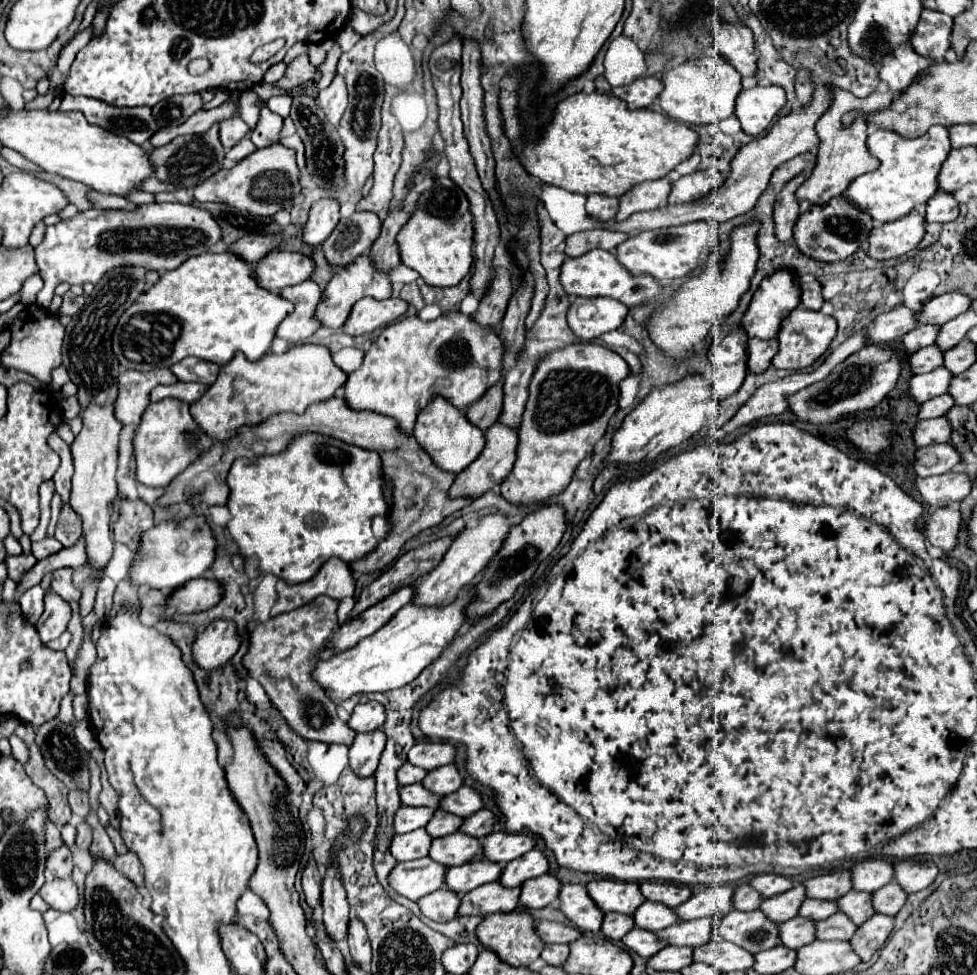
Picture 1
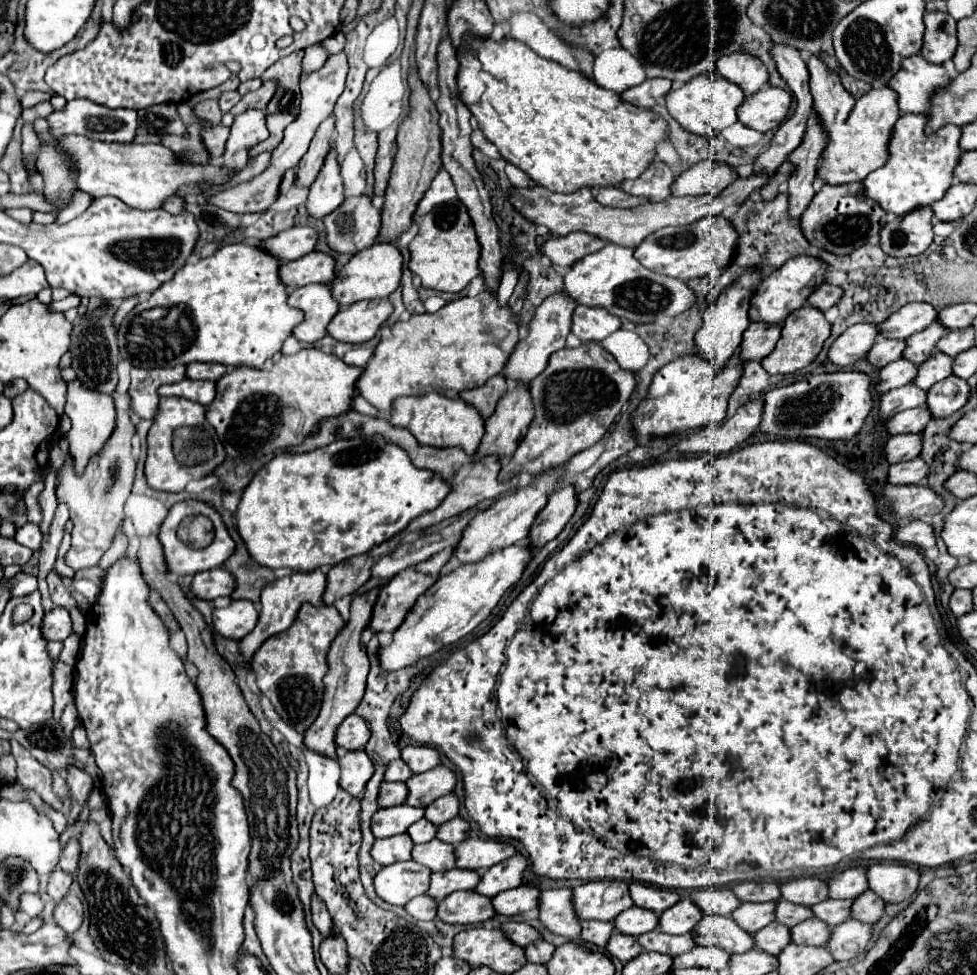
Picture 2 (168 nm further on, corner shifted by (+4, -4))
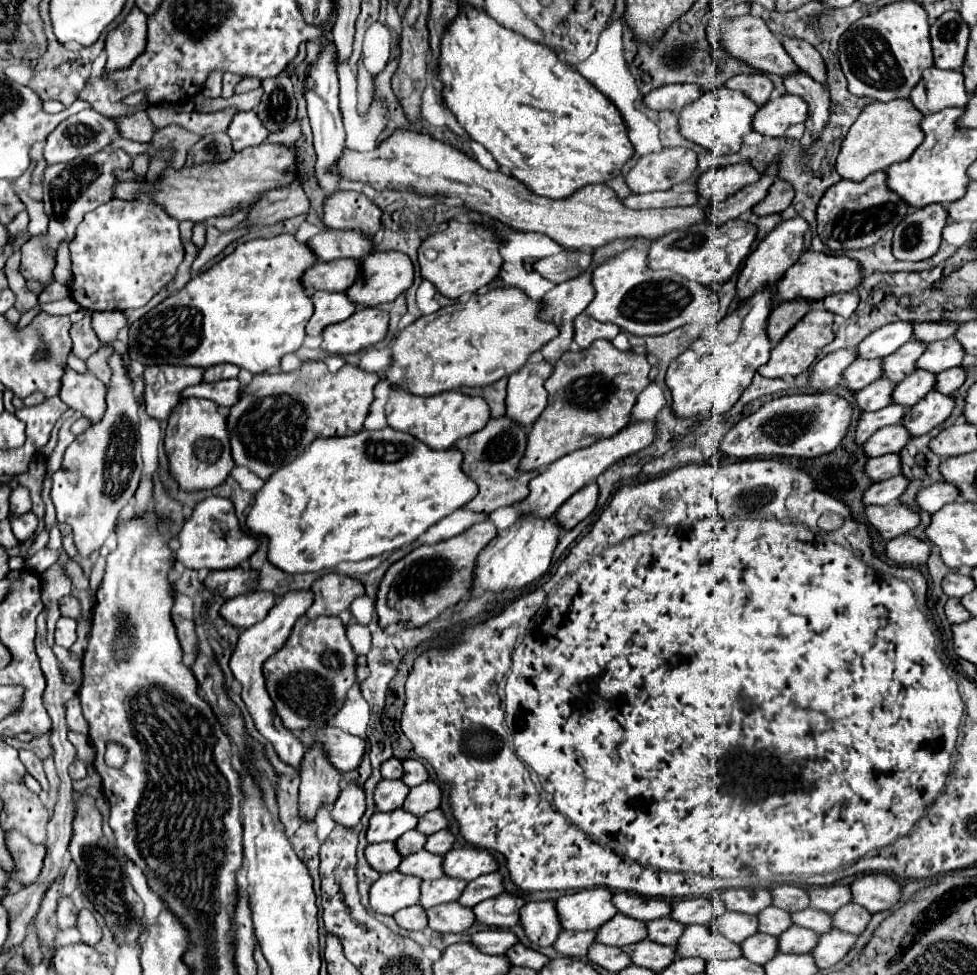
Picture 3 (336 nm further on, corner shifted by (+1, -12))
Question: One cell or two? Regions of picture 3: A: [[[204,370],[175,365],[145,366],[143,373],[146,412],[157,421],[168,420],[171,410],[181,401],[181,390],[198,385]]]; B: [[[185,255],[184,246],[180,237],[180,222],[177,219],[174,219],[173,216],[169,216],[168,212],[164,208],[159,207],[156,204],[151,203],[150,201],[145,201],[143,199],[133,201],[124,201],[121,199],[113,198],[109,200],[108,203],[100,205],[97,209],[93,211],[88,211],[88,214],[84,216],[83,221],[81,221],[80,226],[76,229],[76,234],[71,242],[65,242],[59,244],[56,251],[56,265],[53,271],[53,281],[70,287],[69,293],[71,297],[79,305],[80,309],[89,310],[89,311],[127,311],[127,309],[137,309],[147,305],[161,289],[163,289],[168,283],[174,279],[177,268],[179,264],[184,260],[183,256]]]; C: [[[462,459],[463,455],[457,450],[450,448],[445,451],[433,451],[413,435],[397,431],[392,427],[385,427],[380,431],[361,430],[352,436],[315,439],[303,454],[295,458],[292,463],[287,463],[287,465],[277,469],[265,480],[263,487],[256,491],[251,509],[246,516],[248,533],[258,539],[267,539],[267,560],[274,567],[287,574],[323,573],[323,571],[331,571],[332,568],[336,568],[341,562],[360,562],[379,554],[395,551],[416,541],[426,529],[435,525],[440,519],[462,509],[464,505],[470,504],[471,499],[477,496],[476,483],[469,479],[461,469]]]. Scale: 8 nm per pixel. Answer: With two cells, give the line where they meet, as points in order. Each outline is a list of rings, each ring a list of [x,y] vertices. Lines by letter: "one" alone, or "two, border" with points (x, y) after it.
A: one
B: two, border (70, 242), (70, 264), (70, 286)
C: one

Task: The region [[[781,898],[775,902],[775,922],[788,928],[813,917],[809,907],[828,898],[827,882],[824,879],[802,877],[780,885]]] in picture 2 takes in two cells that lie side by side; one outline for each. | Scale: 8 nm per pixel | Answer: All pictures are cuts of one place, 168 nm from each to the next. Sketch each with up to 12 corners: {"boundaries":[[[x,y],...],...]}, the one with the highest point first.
{"boundaries":[[[786,880],[781,899],[808,908],[829,899],[826,880]],[[779,898],[775,922],[791,928],[813,914],[808,907]]]}

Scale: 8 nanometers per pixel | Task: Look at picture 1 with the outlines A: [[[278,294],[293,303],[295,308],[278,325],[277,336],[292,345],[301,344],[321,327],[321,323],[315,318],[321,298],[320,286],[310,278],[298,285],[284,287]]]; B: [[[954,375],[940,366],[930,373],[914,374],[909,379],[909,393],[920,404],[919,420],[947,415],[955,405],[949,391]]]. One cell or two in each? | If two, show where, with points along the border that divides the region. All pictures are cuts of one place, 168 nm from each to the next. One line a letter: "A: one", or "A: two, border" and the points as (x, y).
A: one
B: two, border (946, 391), (944, 394), (934, 396), (920, 404)

